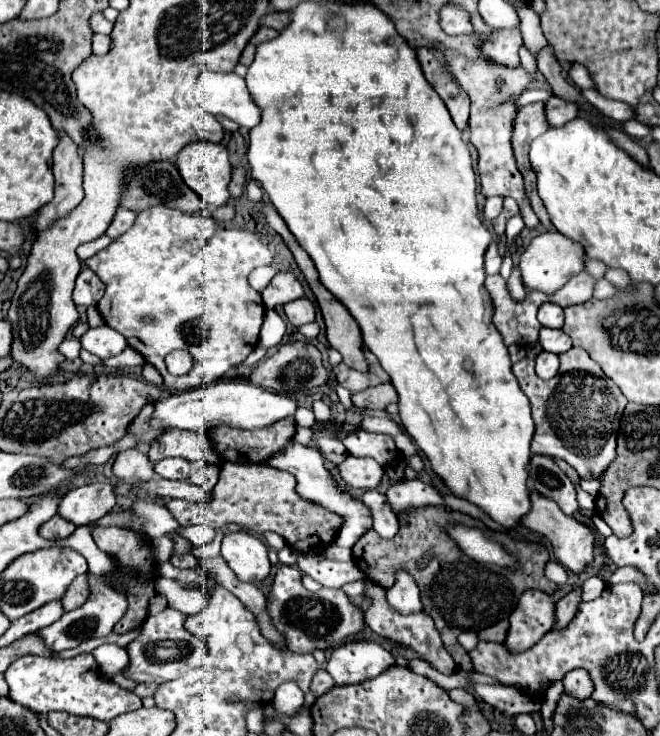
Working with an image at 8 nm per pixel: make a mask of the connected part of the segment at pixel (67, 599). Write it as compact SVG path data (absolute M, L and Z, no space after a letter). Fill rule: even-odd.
M86 575L82 577L76 577L70 585L70 589L64 593L62 597L62 607L64 611L70 611L72 607L80 607L86 603L86 597L88 597L88 587L86 587Z

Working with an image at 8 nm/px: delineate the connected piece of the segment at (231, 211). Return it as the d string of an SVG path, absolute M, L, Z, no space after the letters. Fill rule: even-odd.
M222 205L220 207L218 207L214 212L213 212L213 218L217 221L217 222L227 222L230 221L234 218L235 216L235 209L228 205Z

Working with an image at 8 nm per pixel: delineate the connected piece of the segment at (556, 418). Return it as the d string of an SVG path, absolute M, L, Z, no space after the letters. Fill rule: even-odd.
M572 347L560 355L560 363L558 375L548 381L536 375L534 359L522 359L512 365L512 373L532 405L536 433L530 449L532 453L566 461L582 479L598 479L616 459L616 435L628 401L584 349Z

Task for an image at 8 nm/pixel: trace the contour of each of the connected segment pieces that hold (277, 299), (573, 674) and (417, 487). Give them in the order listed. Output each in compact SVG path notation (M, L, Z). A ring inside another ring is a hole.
M278 273L270 281L266 289L262 289L262 299L266 307L276 307L276 305L286 305L294 299L300 299L304 295L304 289L300 281L294 277L294 273Z
M572 669L564 675L562 681L564 681L564 691L568 695L574 695L578 699L586 699L592 695L592 691L590 691L592 679L586 669Z
M420 479L392 483L386 491L386 501L390 503L390 507L396 515L400 515L408 509L426 507L426 505L442 505L442 507L446 505L440 491L434 485L428 485Z

